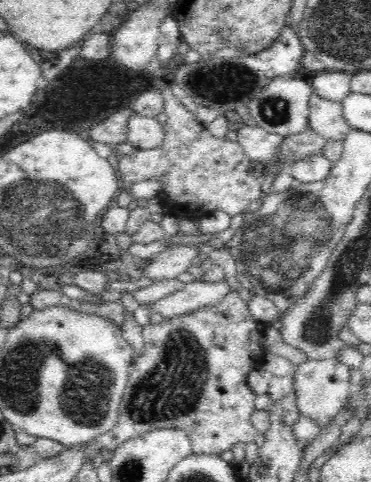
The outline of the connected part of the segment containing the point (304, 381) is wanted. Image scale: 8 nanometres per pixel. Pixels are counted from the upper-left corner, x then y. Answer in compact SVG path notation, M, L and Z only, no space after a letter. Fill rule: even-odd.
M336 357L324 360L307 360L296 367L295 374L289 381L296 393L296 404L300 414L318 423L322 429L345 408L351 397L351 368L340 363Z

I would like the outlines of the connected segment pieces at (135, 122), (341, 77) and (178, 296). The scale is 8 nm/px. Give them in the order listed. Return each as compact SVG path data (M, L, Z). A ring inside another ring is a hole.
M134 113L128 121L127 141L138 149L159 147L164 140L164 127L157 118Z
M344 71L319 72L311 78L311 86L321 98L332 102L344 102L350 96L351 73Z
M193 281L186 283L183 289L148 304L149 310L152 313L161 314L165 319L169 319L193 310L215 305L228 294L229 290L230 286L226 281Z

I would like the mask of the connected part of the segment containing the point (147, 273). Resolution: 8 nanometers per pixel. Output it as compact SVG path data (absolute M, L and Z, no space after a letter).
M176 244L166 249L163 248L160 254L147 264L142 276L153 282L158 282L176 278L182 272L188 271L199 254L198 248L196 250L194 245Z

